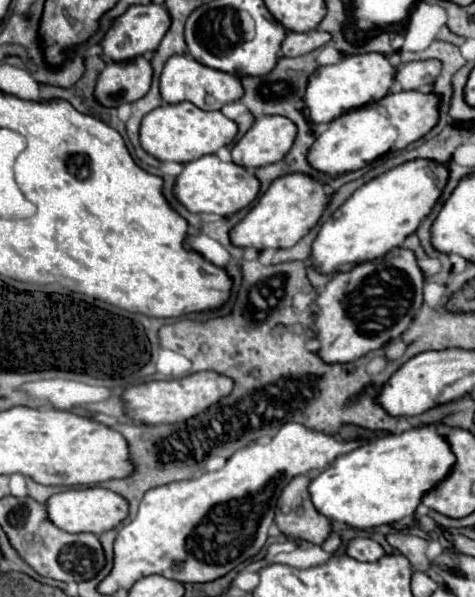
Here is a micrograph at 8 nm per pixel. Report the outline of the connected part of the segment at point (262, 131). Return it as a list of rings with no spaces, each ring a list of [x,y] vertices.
[[[265,115],[233,147],[233,163],[255,169],[281,161],[293,147],[297,125],[281,115]]]

